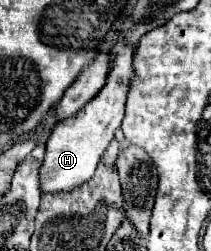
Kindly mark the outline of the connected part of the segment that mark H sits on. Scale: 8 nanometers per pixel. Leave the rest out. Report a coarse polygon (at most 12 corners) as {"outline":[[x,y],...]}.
{"outline":[[124,38],[102,90],[54,126],[42,192],[82,186],[122,126],[134,84]]}

